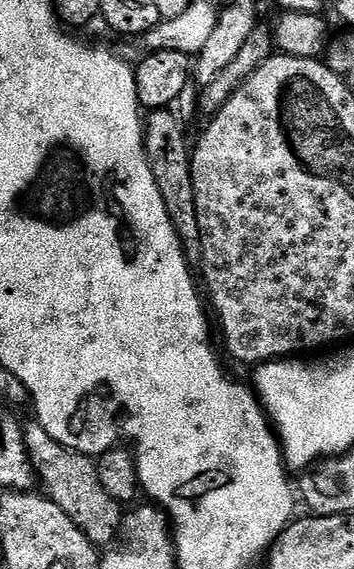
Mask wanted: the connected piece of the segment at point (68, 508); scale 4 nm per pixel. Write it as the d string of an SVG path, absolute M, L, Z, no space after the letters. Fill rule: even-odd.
M37 421L24 428L24 445L31 460L33 473L51 499L97 548L108 548L117 541L122 530L122 506L115 502L99 482L97 463L89 455L67 450L53 440ZM116 538L116 540L115 540ZM104 546L104 547L103 547Z

